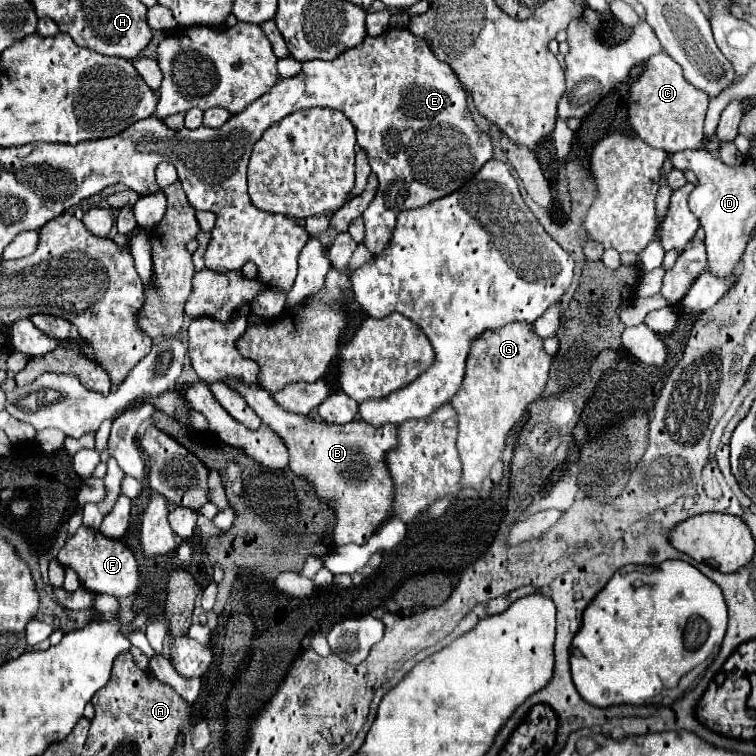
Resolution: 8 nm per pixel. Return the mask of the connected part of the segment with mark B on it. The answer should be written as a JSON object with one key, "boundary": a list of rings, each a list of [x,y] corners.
{"boundary":[[[228,379],[226,383],[232,389],[240,391],[246,403],[258,413],[262,423],[284,439],[290,453],[288,467],[296,475],[306,477],[316,487],[320,499],[326,499],[328,505],[336,509],[334,545],[364,545],[388,519],[388,511],[392,509],[394,489],[388,469],[384,465],[384,451],[396,447],[396,427],[384,425],[376,429],[362,421],[352,421],[348,425],[328,425],[322,419],[310,419],[284,411],[262,387],[246,387],[242,383],[236,383],[234,379]]]}

